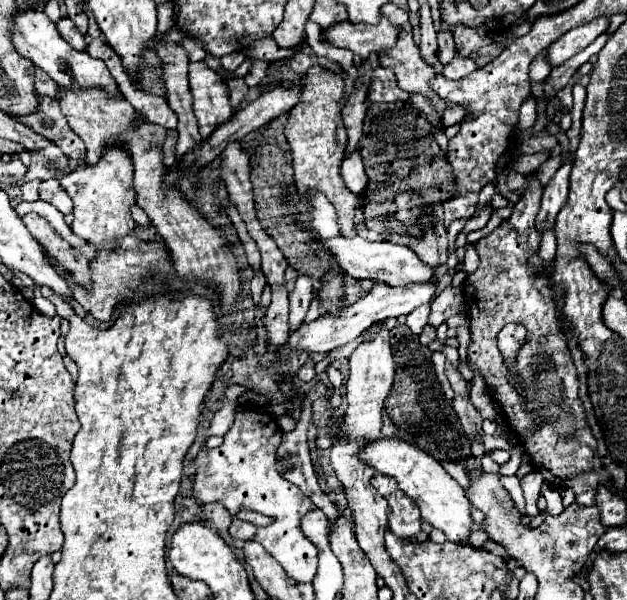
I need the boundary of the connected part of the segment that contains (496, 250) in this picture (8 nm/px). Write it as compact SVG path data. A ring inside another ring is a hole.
M537 172L527 178L529 184L509 218L513 228L497 228L475 244L481 264L473 274L467 274L467 280L463 282L463 298L471 322L467 356L481 372L493 402L499 402L497 408L531 466L535 466L533 470L541 472L547 484L573 490L575 502L581 506L591 506L595 504L597 486L609 482L609 474L603 470L597 440L589 430L583 404L579 402L577 370L557 322L549 280L537 274L539 268L545 266L537 256L541 232L535 226L543 186ZM509 322L527 328L527 340L511 366L497 348L497 334ZM515 372L523 380L519 386L521 390L509 384L511 374Z

